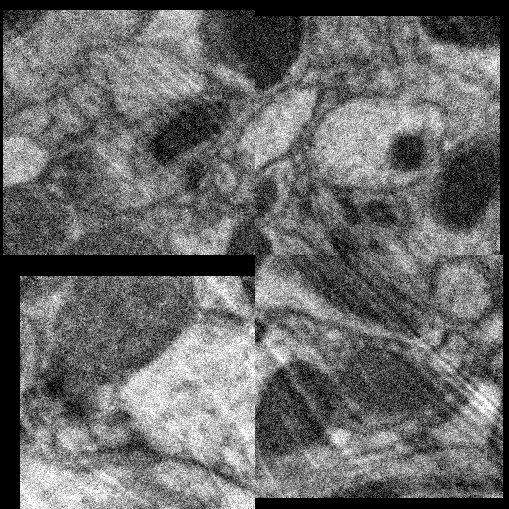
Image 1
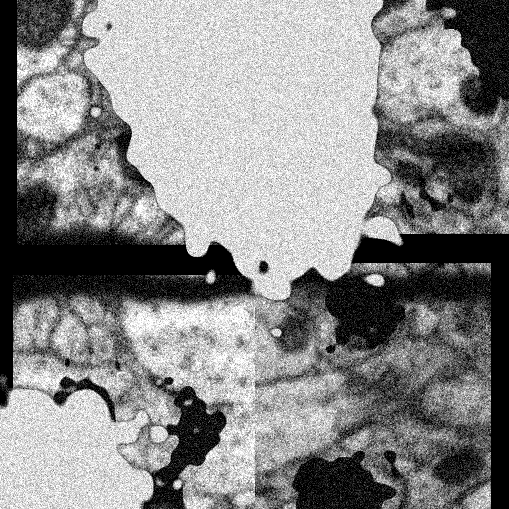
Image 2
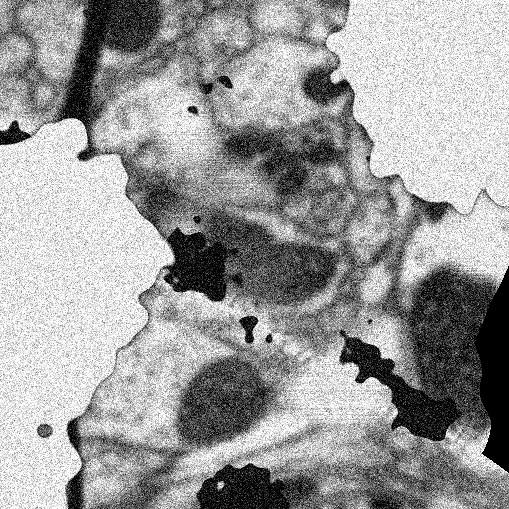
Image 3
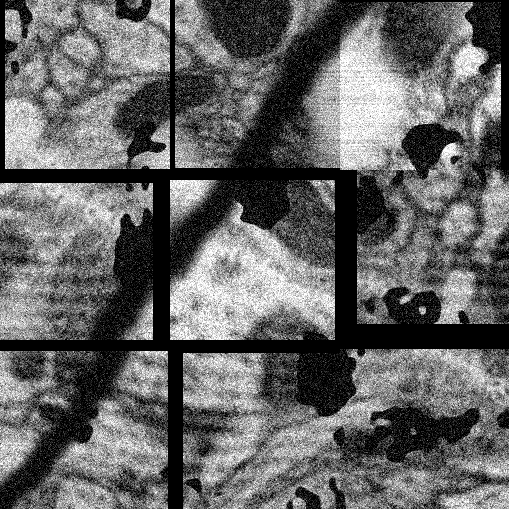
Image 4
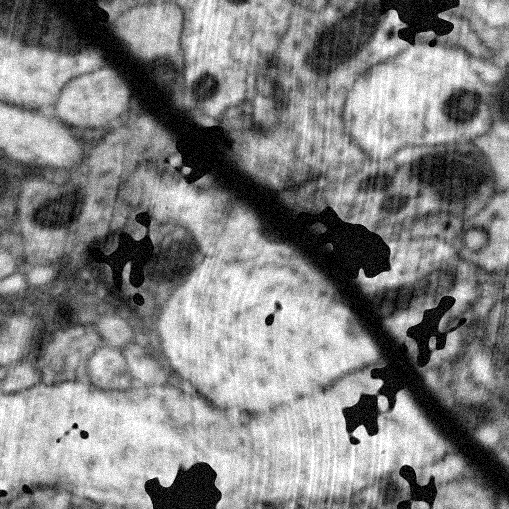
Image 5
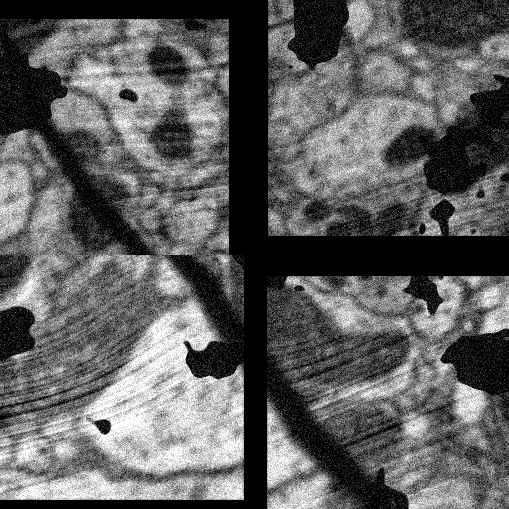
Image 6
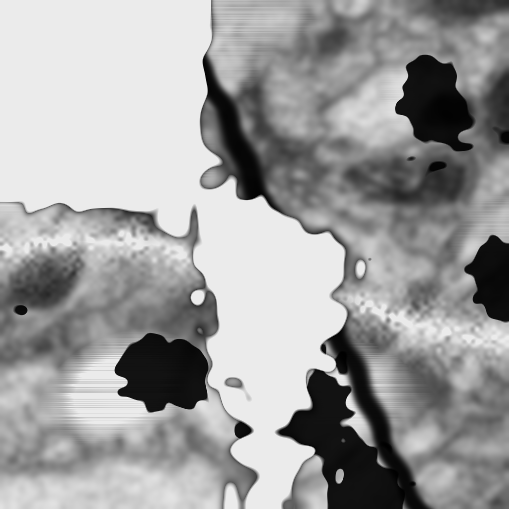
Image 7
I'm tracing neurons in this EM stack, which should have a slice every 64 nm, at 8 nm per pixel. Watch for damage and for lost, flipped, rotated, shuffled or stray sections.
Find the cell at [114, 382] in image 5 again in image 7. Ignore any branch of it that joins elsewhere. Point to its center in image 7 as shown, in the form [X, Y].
[140, 437]

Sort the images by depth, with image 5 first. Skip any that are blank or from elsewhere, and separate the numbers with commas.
5, 2, 7, 6, 3, 4, 1

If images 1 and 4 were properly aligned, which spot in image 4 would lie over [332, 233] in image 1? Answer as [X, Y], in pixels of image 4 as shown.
[300, 125]

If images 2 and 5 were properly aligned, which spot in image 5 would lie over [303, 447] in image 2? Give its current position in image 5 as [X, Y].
[387, 461]

